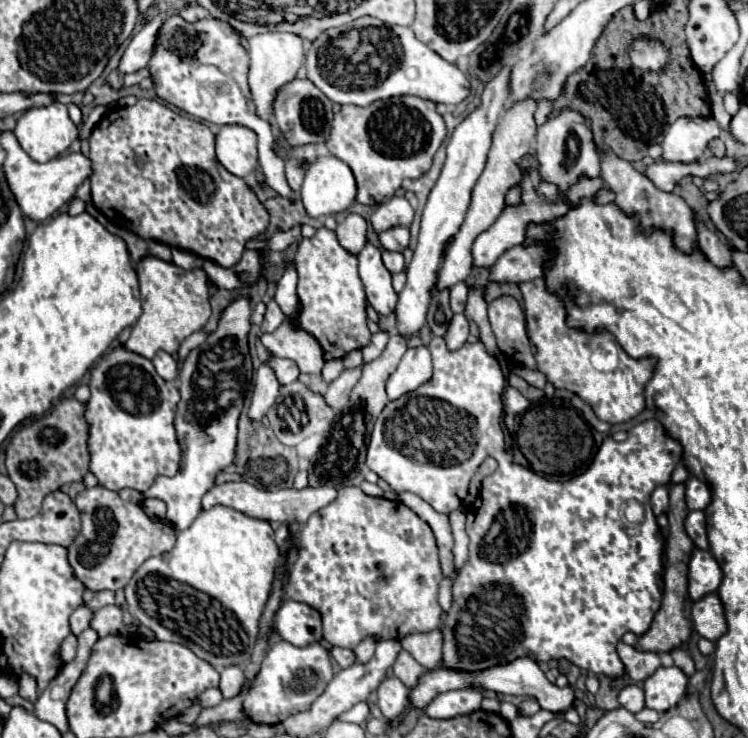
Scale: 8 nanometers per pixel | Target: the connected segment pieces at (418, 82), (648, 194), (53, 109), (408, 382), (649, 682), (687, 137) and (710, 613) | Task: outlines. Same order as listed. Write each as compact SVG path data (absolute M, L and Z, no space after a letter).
M363 16L351 24L329 28L317 40L311 42L307 56L305 56L307 78L331 100L337 104L355 104L355 106L369 106L375 100L393 98L393 96L419 96L431 102L443 104L459 104L469 94L469 80L467 76L451 62L443 60L437 52L427 48L419 42L411 28L405 26L387 26L377 18Z
M595 146L599 160L601 160L601 176L607 182L607 186L615 192L615 202L619 208L623 208L627 214L639 212L643 228L663 228L671 230L675 234L675 244L683 252L691 252L697 248L697 232L693 228L693 210L691 206L677 194L659 190L645 174L641 174L637 168L633 168L631 162L619 158L611 150L599 150Z
M53 102L49 106L41 106L41 108L29 108L21 114L21 118L17 120L15 126L15 136L17 142L21 144L21 148L35 160L35 162L47 162L51 158L57 158L59 154L63 154L71 142L79 136L77 134L77 126L71 122L69 114L67 114L67 106L61 102Z
M427 346L407 348L397 370L387 380L387 396L395 400L405 392L413 392L431 378L431 354Z
M659 668L655 674L645 678L645 706L657 712L667 712L673 708L681 698L685 698L687 690L687 676L677 668Z
M677 118L661 146L663 146L663 158L669 162L697 162L709 140L719 136L719 126L713 118Z
M715 592L703 596L701 600L693 602L693 624L695 624L695 630L715 642L719 640L725 632L727 632L727 622L725 622L725 614L723 614L723 604L719 600L719 596Z

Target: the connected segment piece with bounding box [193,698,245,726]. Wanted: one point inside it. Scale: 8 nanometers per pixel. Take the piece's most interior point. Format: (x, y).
(230, 710)

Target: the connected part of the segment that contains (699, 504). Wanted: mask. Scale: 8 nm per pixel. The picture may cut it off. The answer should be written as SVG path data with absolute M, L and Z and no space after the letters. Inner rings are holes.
M691 476L685 482L685 498L689 510L705 510L705 506L711 502L711 492L705 482Z

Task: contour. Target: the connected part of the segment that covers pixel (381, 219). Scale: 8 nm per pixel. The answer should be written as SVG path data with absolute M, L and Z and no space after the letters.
M393 196L375 206L371 214L371 226L379 234L393 226L409 226L413 220L413 208L403 196Z

